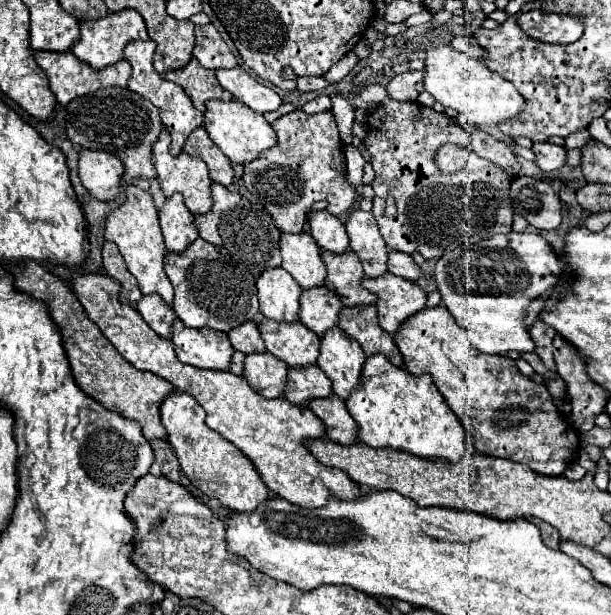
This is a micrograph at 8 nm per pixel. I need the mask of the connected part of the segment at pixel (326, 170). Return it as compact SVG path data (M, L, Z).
M295 110L277 118L271 126L277 134L277 146L263 150L261 158L245 162L241 180L273 216L275 226L281 232L303 232L305 216L319 200L329 202L327 212L333 216L345 214L359 196L355 186L345 180L341 140L333 112L305 114L303 110Z

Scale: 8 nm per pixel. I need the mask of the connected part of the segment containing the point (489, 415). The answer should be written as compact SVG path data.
M445 306L423 308L407 318L403 326L393 332L393 342L403 356L403 366L407 372L411 372L413 376L429 374L433 378L449 408L455 412L457 418L463 420L467 428L467 440L473 450L487 456L527 464L531 466L531 470L543 476L561 476L563 470L571 464L573 454L579 450L579 432L573 430L557 412L547 388L543 384L531 382L527 376L521 376L515 360L507 356L489 356L477 352L471 346L465 330L461 330L461 326L453 322L453 316L445 310Z

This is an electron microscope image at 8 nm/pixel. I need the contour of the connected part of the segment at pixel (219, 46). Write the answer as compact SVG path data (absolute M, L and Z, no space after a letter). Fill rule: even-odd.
M213 24L195 26L193 56L199 60L203 68L211 68L211 70L235 68L239 64Z

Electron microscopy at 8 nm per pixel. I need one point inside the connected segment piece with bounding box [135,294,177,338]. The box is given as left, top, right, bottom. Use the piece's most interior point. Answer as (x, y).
(155, 312)

